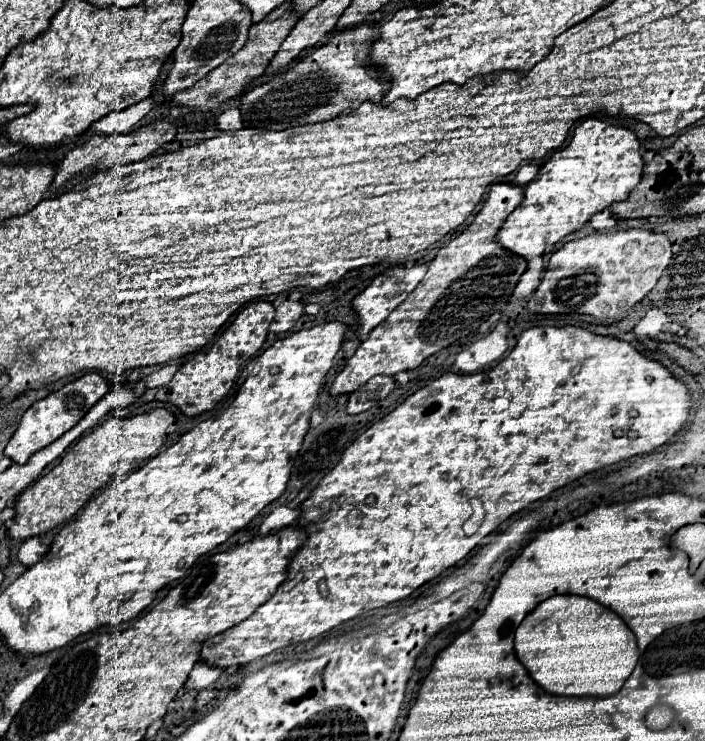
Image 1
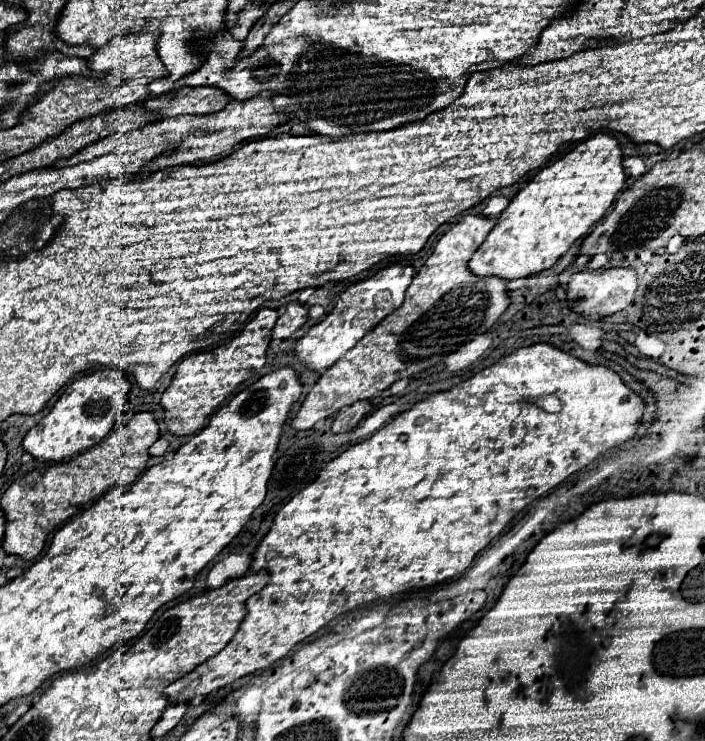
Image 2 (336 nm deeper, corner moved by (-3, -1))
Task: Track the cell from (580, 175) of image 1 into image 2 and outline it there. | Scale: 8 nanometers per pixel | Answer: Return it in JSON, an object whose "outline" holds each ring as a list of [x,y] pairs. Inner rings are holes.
{"outline":[[[598,133],[578,143],[554,165],[540,169],[510,201],[498,215],[494,229],[468,261],[468,269],[478,277],[500,277],[504,281],[550,269],[576,239],[584,237],[602,219],[624,183],[622,151],[612,135]]]}

